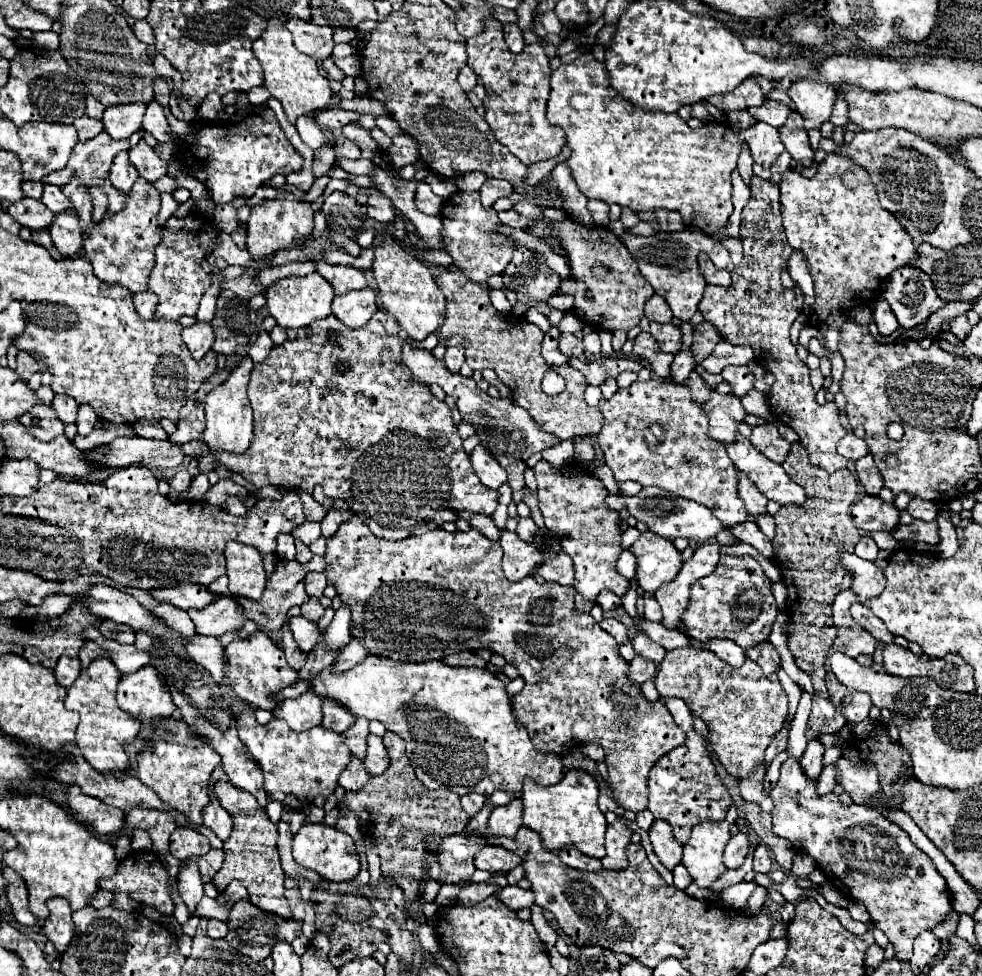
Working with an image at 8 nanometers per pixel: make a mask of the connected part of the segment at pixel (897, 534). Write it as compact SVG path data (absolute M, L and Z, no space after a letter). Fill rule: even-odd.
M914 520L910 526L898 526L892 536L896 540L910 540L910 542L926 542L926 544L938 544L940 536L938 536L938 522L922 522L922 520Z

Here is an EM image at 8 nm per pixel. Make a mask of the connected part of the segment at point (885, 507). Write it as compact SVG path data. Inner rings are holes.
M868 494L852 508L852 518L856 526L864 532L892 532L900 524L900 512L894 504L888 504L882 498Z

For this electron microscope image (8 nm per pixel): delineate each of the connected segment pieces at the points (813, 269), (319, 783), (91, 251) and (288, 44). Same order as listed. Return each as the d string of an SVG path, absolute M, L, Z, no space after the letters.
M826 154L826 158L818 164L814 178L804 178L800 172L786 170L780 180L780 210L782 224L788 238L788 244L794 250L802 250L808 268L814 280L816 304L814 312L824 322L832 308L850 310L860 304L866 304L868 298L864 292L880 290L882 282L896 270L912 260L916 260L916 246L912 244L910 234L900 226L900 222L880 206L874 184L864 168L852 164L852 160L836 154Z
M254 710L236 714L238 738L250 750L250 760L256 760L264 774L264 786L268 802L276 800L288 810L306 810L314 796L330 796L338 786L340 772L350 762L348 746L342 738L322 726L306 732L294 732L284 720L272 718L266 726L260 726L254 718Z
M138 178L130 192L126 192L128 204L102 222L84 240L84 252L94 268L94 276L108 284L120 284L132 294L148 290L148 276L156 264L154 250L160 244L160 194L144 178Z
M268 24L262 36L252 44L252 50L264 68L264 86L282 104L290 124L294 124L302 114L314 116L316 112L330 106L332 92L328 86L328 78L318 72L318 64L312 58L302 56L296 50L296 46L292 44L292 34L284 26Z

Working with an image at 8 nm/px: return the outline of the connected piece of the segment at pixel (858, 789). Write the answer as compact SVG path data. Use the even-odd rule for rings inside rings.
M844 758L836 760L834 766L836 766L836 782L852 796L852 800L856 804L870 806L870 794L876 794L876 790L880 790L876 768L872 764L852 766Z

